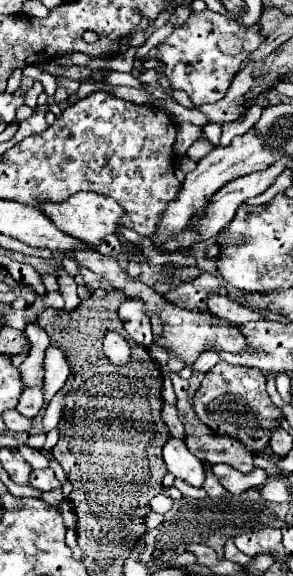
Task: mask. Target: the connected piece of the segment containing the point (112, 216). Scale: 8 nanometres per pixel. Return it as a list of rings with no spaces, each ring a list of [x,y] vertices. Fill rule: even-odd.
[[[77,192],[73,196],[69,196],[67,200],[61,202],[45,202],[39,206],[41,212],[45,212],[49,216],[49,220],[65,234],[97,246],[107,234],[113,234],[119,228],[119,218],[123,216],[123,208],[119,204],[115,204],[115,200],[107,198],[107,196],[99,196],[95,192]]]

